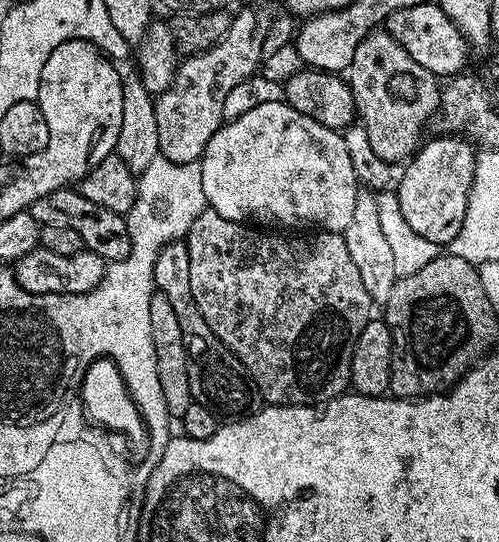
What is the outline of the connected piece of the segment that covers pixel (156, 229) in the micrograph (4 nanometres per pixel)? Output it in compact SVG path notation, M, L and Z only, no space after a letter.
M159 153L148 168L139 173L137 179L136 200L130 212L125 215L127 227L133 241L136 230L144 226L152 238L156 238L156 247L161 249L174 239L183 239L194 220L207 209L205 192L202 187L202 170L199 162L174 162Z

